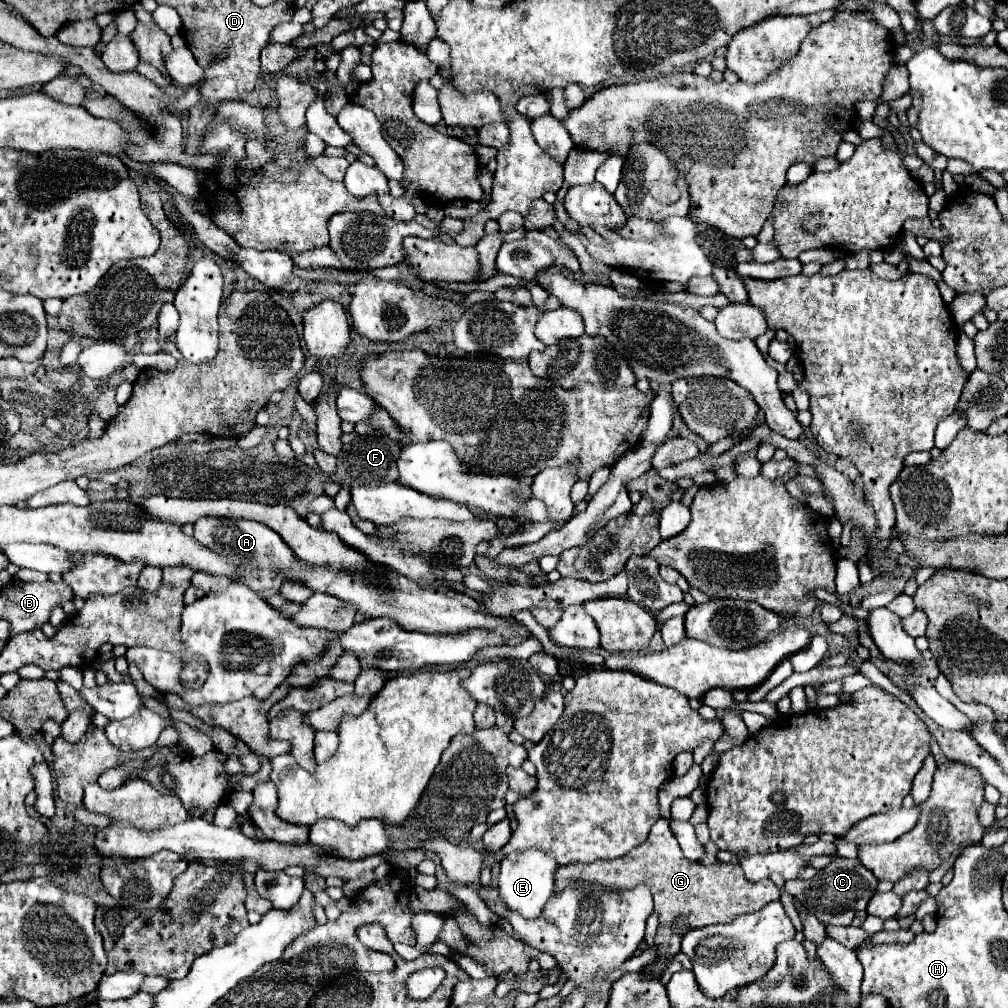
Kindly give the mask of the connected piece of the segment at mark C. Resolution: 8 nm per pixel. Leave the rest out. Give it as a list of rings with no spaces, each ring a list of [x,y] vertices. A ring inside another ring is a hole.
[[[832,858],[832,862],[818,870],[818,874],[810,880],[788,880],[784,884],[784,892],[798,898],[810,914],[814,914],[824,924],[842,924],[848,926],[858,910],[864,910],[868,900],[874,896],[876,890],[876,876],[864,868],[858,860],[846,858]]]

